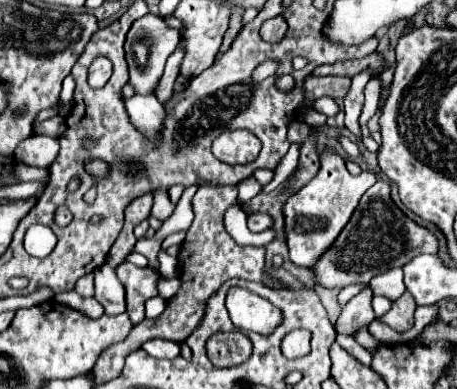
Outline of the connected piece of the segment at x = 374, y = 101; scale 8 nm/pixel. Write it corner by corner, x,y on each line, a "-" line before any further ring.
372,78
365,86
364,96
365,103
359,117
359,123
363,137
371,136
367,127
367,121
376,113
380,97
380,81
378,78

